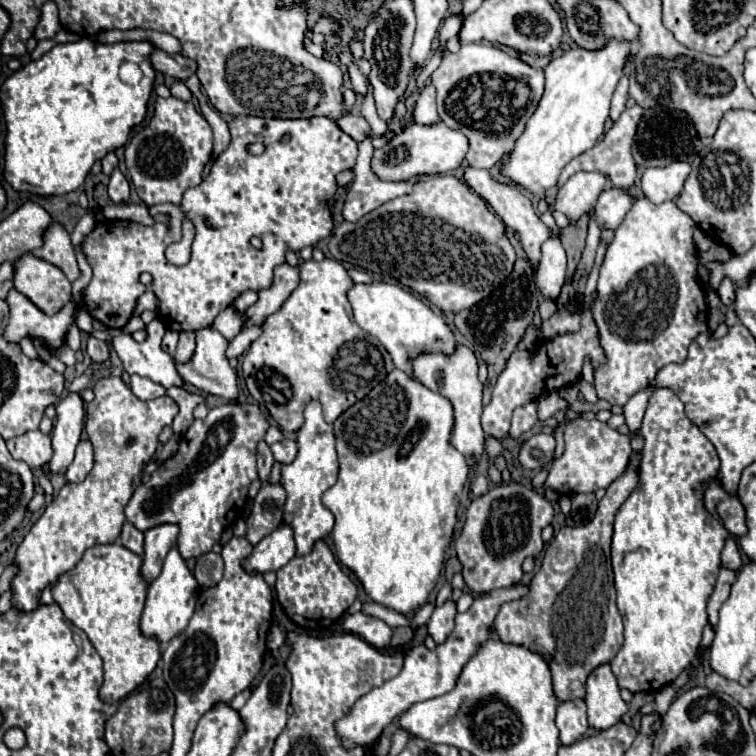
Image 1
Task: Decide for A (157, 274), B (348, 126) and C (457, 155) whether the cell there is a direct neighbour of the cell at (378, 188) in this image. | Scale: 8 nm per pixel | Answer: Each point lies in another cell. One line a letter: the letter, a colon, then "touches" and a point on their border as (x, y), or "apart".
A: touches (356, 156)
B: touches (365, 137)
C: touches (381, 179)

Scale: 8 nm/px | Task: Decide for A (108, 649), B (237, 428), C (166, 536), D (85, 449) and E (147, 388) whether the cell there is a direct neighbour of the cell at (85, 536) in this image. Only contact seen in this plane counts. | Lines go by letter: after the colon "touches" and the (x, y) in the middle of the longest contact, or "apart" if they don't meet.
A: touches (82, 556)
B: touches (129, 499)
C: apart
D: touches (94, 460)
E: touches (142, 399)

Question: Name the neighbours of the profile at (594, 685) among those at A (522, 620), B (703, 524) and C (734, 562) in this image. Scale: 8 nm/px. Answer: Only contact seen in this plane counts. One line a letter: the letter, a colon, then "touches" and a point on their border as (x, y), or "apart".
A: touches (590, 673)
B: touches (614, 675)
C: apart

